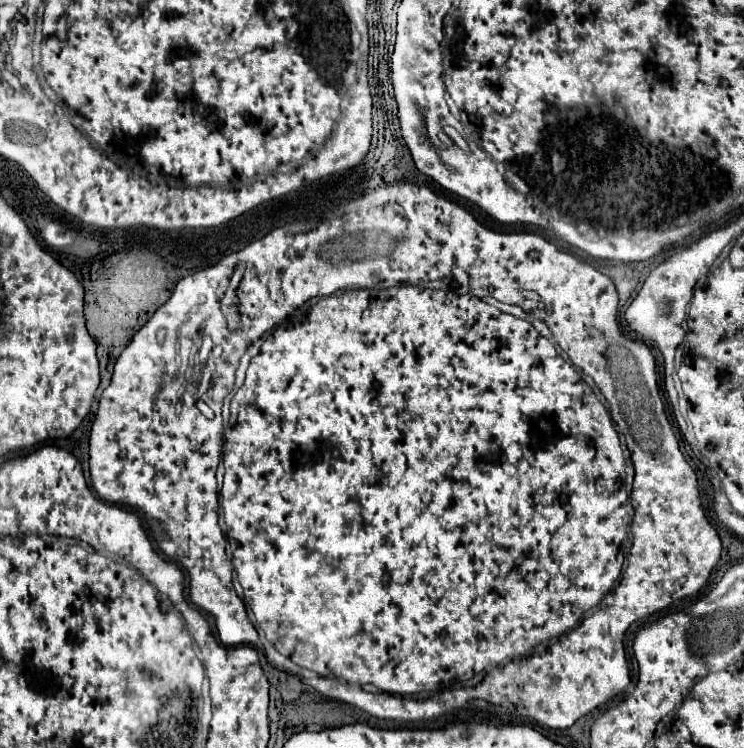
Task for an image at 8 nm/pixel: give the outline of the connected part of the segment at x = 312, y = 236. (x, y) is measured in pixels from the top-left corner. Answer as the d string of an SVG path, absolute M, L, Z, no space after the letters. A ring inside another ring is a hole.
M407 181L386 185L386 187L378 187L378 189L366 193L366 195L362 195L362 197L358 197L358 199L340 201L340 203L334 205L328 213L322 213L322 217L318 217L318 223L316 223L316 225L306 227L304 221L286 223L284 227L272 229L268 235L264 235L262 239L250 243L250 245L244 247L242 251L232 253L232 255L226 255L226 257L224 257L220 263L216 263L214 267L202 269L202 271L198 271L198 273L192 273L192 275L188 275L188 277L184 277L184 279L180 279L180 281L176 283L170 299L156 309L154 317L134 335L134 339L132 339L132 341L128 343L128 347L122 351L122 355L118 357L118 361L116 361L116 365L114 365L112 383L102 391L100 407L98 407L96 419L94 419L94 423L92 423L92 433L90 433L90 475L92 475L92 487L96 489L96 493L100 495L100 499L104 499L104 501L108 501L108 503L128 505L130 509L134 509L134 511L138 511L142 517L146 517L146 521L156 521L160 523L162 532L163 529L166 531L166 539L160 541L160 547L158 547L158 549L162 553L166 553L168 559L180 563L185 573L188 573L188 579L190 579L188 599L194 607L210 613L210 615L216 619L218 637L220 637L220 641L222 641L224 645L232 645L232 643L253 643L254 647L264 652L271 666L279 671L297 676L303 683L308 683L308 685L312 685L316 691L320 691L322 695L326 695L326 697L330 697L330 699L344 701L344 703L348 703L348 705L356 705L356 707L364 709L366 713L370 713L370 715L374 715L374 717L378 717L378 719L398 719L398 721L424 721L424 719L430 721L430 719L438 719L440 715L446 715L467 708L469 701L482 699L490 703L490 708L496 713L500 714L501 712L501 720L507 722L507 724L523 724L539 732L542 728L548 727L550 727L548 729L554 730L568 729L568 727L572 727L580 717L584 717L586 713L590 713L592 709L596 709L598 705L606 703L608 699L612 699L614 695L622 693L622 691L628 687L630 675L628 675L628 663L626 663L626 659L624 659L624 657L626 657L626 653L624 653L624 633L626 633L626 629L628 629L634 621L644 619L644 617L648 617L648 615L652 615L652 613L658 613L658 611L666 609L668 605L672 605L674 601L680 601L680 599L684 599L684 597L696 595L696 593L706 585L706 581L708 581L714 565L716 565L718 559L720 559L720 551L722 551L720 537L718 537L716 529L708 523L708 519L706 519L706 515L704 515L704 509L702 509L702 505L700 505L700 495L698 495L698 487L696 487L696 473L694 473L694 469L686 463L684 455L680 453L678 441L676 441L676 437L674 437L674 433L672 433L672 427L670 427L670 421L668 421L668 417L666 417L666 413L664 413L664 405L662 405L662 399L660 399L660 393L658 393L658 383L656 383L654 357L652 357L650 349L648 349L644 343L630 341L628 337L624 339L624 335L620 333L620 325L618 325L618 321L616 321L616 313L618 313L618 293L616 293L616 289L614 289L612 279L606 277L606 275L602 275L600 271L596 271L592 265L580 261L578 257L574 257L574 255L570 255L570 253L564 253L564 251L558 251L556 245L548 243L544 237L532 235L532 233L498 233L498 231L488 229L488 227L480 225L480 223L478 223L465 208L460 207L458 203L454 203L454 201L450 201L450 199L446 199L446 197L436 195L436 193L430 191L428 187L420 187L420 185ZM272 329L274 329L274 333L263 343L263 340L260 338L265 332ZM616 345L626 347L626 375L616 375L616 373L612 373L612 361L610 361L610 359L612 359L612 347L616 347ZM191 356L198 356L202 359L201 366L203 369L209 367L209 373L210 376L212 376L209 382L212 383L212 394L208 392L203 394L202 400L213 410L214 417L212 417L212 419L208 419L206 415L202 415L196 407L183 406L182 409L180 409L180 413L176 411L176 395L178 395L178 379L176 379L176 376L181 374L185 375L189 367L188 357ZM612 421L616 423L618 431L624 435L624 439L626 439L626 449L630 451L630 459L632 459L632 465L634 465L634 487L632 487L632 495L630 495L630 497L632 497L632 507L634 507L634 511L636 511L636 513L634 513L634 519L632 519L632 549L630 549L630 553L628 553L628 565L626 565L626 569L622 571L622 577L620 577L620 579L618 579L618 575L620 575L622 561L624 561L624 545L626 545L626 541L628 541L630 523L628 523L628 511L626 511L628 493L626 493L626 487L624 487L624 453L622 453L622 447L620 447L618 431L616 431L616 427L614 427ZM223 447L224 469L226 469L226 473L224 473L223 483L222 481L221 483L217 483L216 472L221 460ZM218 486L222 486L220 490L222 500L221 507L224 514L224 521L226 521L226 525L228 525L228 542L229 546L232 547L232 555L234 555L232 561L234 561L234 565L232 565L232 561L230 561L228 555L226 555L226 537L224 537L222 529L218 527ZM534 645L537 645L535 648L546 648L546 651L544 651L544 653L531 655L528 651L530 651Z

